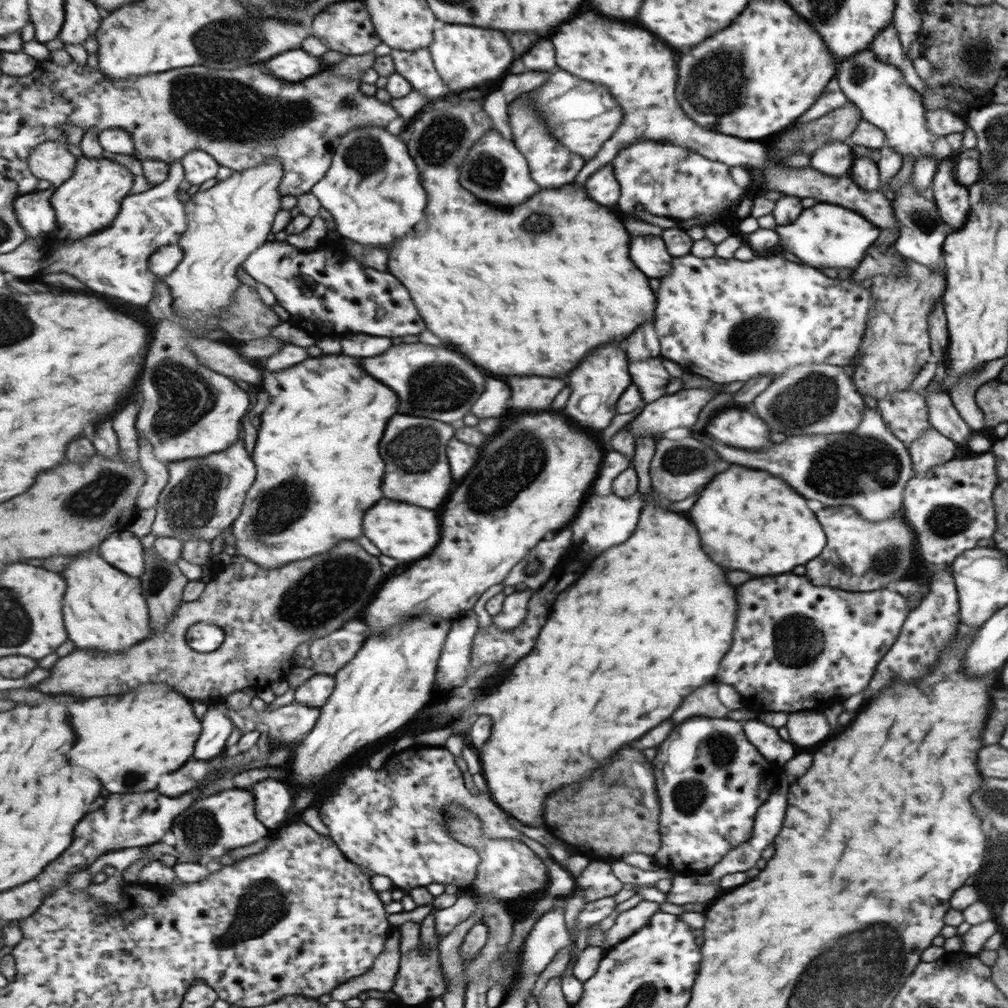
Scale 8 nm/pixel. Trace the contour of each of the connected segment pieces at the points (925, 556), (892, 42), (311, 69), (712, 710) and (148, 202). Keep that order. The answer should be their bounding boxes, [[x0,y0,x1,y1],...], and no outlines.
[[902,450,997,566],[869,23,926,94],[266,50,326,82],[669,684,731,726],[45,161,188,304]]

